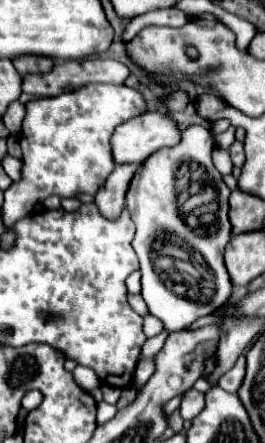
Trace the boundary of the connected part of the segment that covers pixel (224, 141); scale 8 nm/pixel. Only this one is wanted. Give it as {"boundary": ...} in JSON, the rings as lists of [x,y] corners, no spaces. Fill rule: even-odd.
{"boundary":[[[230,126],[225,132],[213,135],[213,146],[217,148],[229,149],[229,146],[236,140],[235,139],[236,128]]]}

